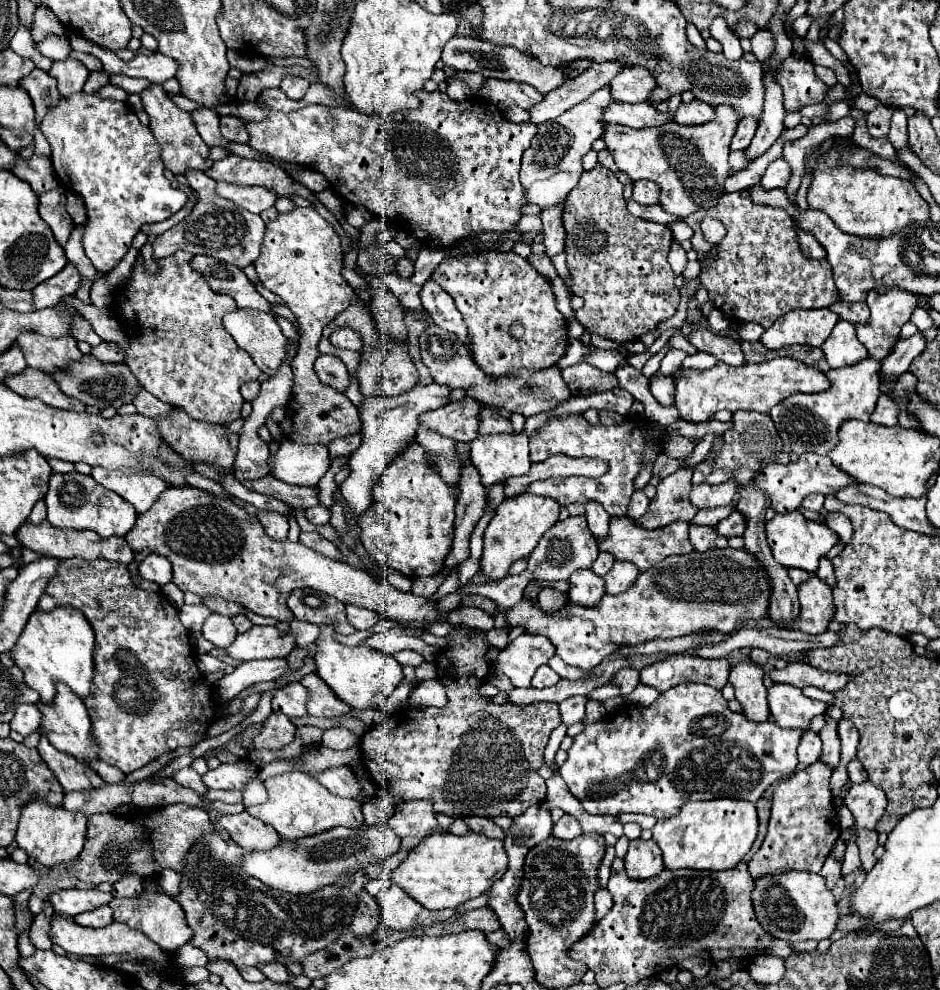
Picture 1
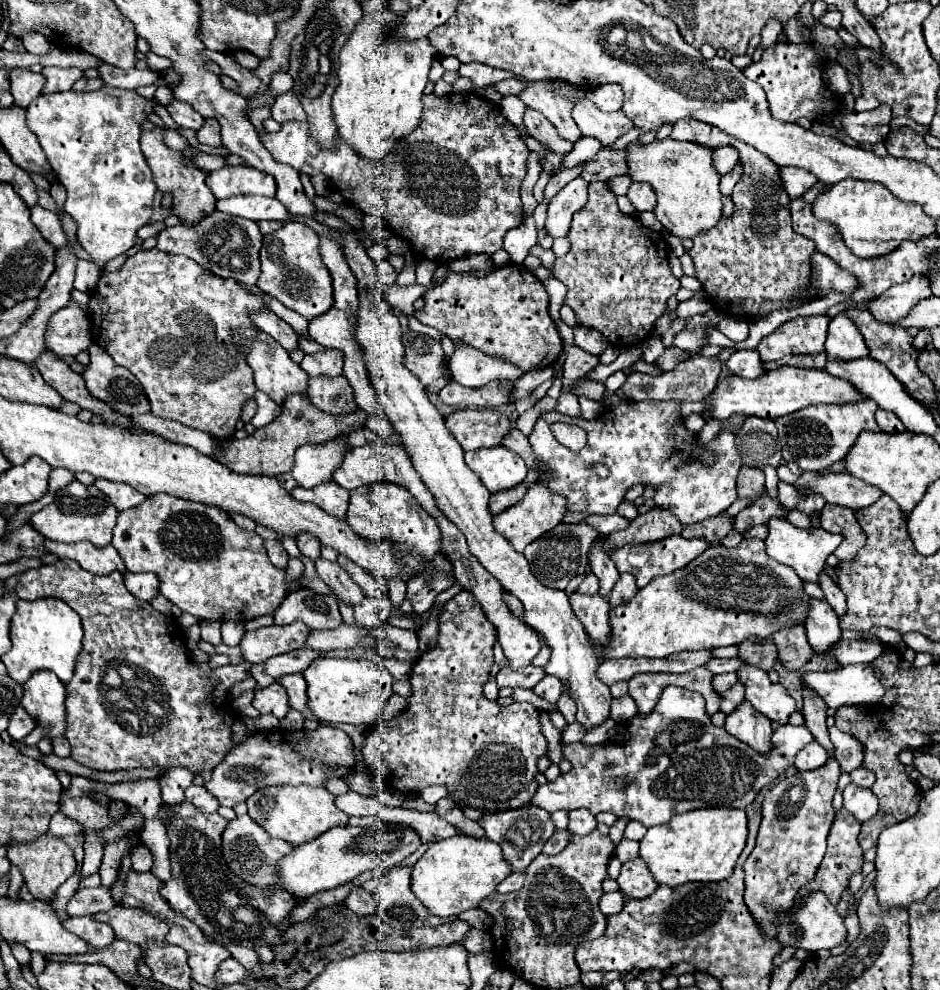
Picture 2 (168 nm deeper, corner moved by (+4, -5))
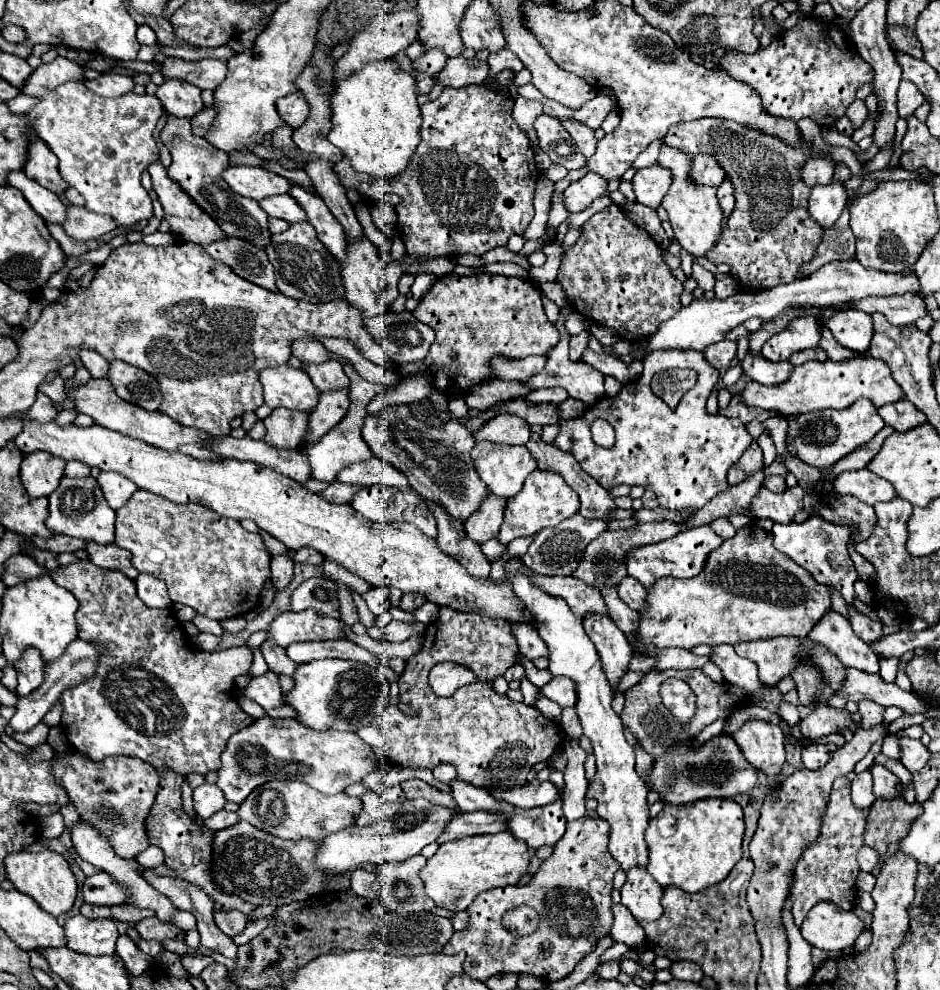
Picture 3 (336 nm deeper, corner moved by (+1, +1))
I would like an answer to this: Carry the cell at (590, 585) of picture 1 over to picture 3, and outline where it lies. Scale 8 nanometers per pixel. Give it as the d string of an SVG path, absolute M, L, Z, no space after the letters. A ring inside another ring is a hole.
M600 614L586 616L584 630L600 654L602 668L612 690L618 692L620 678L628 672L628 664L634 654L632 646L628 644L620 628L614 624L614 620L608 616L600 616Z

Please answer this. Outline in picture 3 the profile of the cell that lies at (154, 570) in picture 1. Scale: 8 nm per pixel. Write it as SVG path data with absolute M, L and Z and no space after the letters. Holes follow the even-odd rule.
M140 574L136 578L136 590L138 590L138 598L148 608L170 608L170 604L172 604L164 582L158 578L152 578L148 574Z

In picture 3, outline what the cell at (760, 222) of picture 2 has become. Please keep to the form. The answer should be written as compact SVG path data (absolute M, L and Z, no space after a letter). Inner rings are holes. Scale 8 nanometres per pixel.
M710 118L674 124L664 144L680 148L690 156L714 154L734 186L736 208L718 244L708 252L708 260L714 264L730 264L742 288L762 290L796 280L798 268L812 260L822 238L820 224L808 216L810 188L800 176L800 166L806 164L804 152L780 144L774 136L764 136L764 132L740 128L732 120Z

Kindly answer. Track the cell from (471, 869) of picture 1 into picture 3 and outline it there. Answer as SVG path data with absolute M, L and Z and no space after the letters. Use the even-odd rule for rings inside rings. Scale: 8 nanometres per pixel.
M508 830L500 834L482 834L446 842L422 868L420 878L424 880L426 894L442 908L450 912L466 910L480 892L518 884L528 872L530 854L522 840L516 840Z

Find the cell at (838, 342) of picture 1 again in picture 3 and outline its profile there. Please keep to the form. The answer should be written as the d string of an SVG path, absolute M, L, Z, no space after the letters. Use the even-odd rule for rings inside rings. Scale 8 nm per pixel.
M840 310L836 312L826 326L832 330L836 340L852 352L866 352L872 338L872 318L860 310Z

